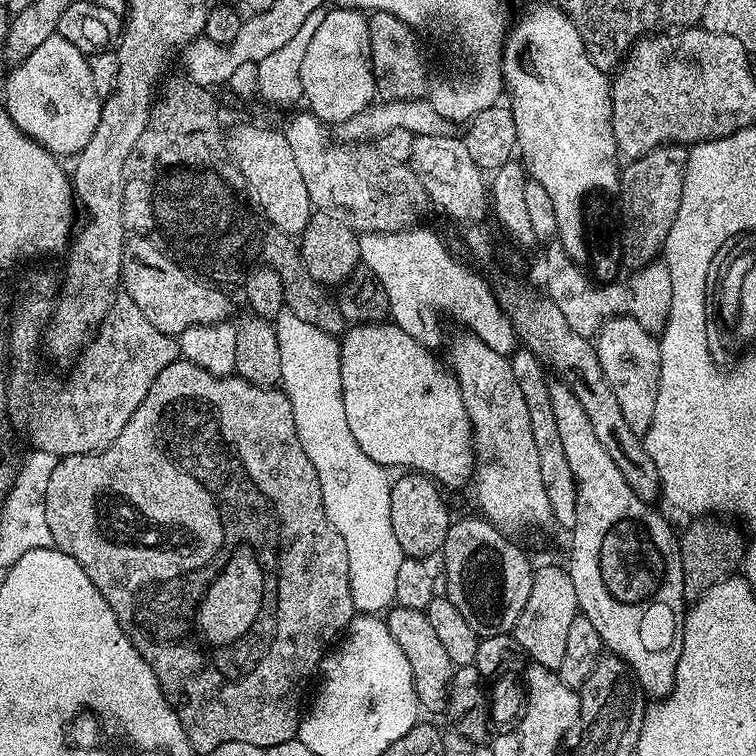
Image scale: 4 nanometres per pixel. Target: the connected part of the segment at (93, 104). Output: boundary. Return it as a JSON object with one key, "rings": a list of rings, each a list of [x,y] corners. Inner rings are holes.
{"rings":[[[58,34],[46,38],[34,54],[30,54],[26,59],[19,61],[16,68],[4,80],[4,100],[2,106],[10,114],[14,126],[22,130],[25,136],[31,140],[37,140],[41,146],[51,152],[57,158],[75,157],[90,142],[90,134],[98,126],[100,117],[100,106],[102,98],[94,94],[94,86],[90,82],[90,66],[88,65],[88,56],[81,54],[66,38]]]}

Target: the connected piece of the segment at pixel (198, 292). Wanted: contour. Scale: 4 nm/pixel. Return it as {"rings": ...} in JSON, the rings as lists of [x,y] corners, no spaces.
{"rings":[[[125,239],[120,278],[123,291],[128,291],[127,299],[133,300],[160,333],[179,336],[194,325],[219,324],[229,319],[232,306],[223,289],[198,279],[146,239]]]}

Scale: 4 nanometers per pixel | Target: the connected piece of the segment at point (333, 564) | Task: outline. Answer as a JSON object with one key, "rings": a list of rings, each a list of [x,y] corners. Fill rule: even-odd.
{"rings":[[[178,358],[173,364],[166,366],[166,370],[158,374],[158,378],[154,378],[146,398],[142,398],[142,406],[134,410],[130,422],[122,426],[122,434],[114,438],[110,447],[94,454],[62,456],[57,459],[54,470],[50,473],[50,482],[46,482],[44,509],[46,510],[46,526],[50,526],[53,545],[58,551],[70,554],[70,558],[74,558],[74,562],[78,562],[78,566],[86,570],[90,582],[98,586],[102,598],[110,602],[110,610],[114,610],[114,618],[118,618],[118,626],[122,626],[134,650],[138,650],[138,654],[142,654],[150,670],[154,670],[162,694],[178,714],[178,722],[184,720],[184,716],[188,716],[188,720],[196,716],[196,724],[181,724],[190,746],[196,744],[192,750],[193,753],[197,748],[204,748],[204,744],[208,744],[208,748],[214,751],[226,742],[250,742],[250,746],[278,746],[287,740],[297,739],[302,719],[302,698],[308,680],[315,668],[317,671],[321,665],[327,650],[332,646],[330,645],[332,640],[334,639],[334,642],[347,629],[356,611],[349,588],[349,558],[346,553],[346,542],[343,541],[342,534],[334,530],[326,517],[321,482],[318,481],[313,462],[310,458],[306,458],[306,450],[302,442],[298,442],[292,403],[283,390],[279,387],[259,388],[235,374],[215,376],[194,366],[194,362]],[[250,486],[256,486],[254,490],[269,491],[268,500],[264,500],[264,508],[268,508],[268,516],[260,516],[260,512],[252,516],[252,524],[256,524],[256,528],[264,528],[260,536],[252,536],[252,540],[260,540],[260,548],[252,544],[252,560],[260,564],[260,588],[248,588],[248,592],[252,592],[252,596],[248,596],[248,612],[252,612],[252,620],[244,620],[244,624],[240,624],[240,620],[232,620],[232,616],[228,616],[228,608],[224,606],[240,604],[238,600],[240,588],[236,588],[236,574],[238,574],[236,560],[230,560],[230,556],[234,556],[236,552],[234,538],[238,538],[238,534],[242,536],[242,530],[238,532],[238,526],[236,526],[236,518],[240,516],[240,510],[242,510],[242,500],[250,498],[246,492],[240,492],[240,490],[248,490]],[[220,612],[224,612],[224,632],[236,632],[236,640],[224,640],[224,644],[216,644],[216,648],[212,648],[210,652],[212,668],[216,668],[216,676],[224,676],[228,684],[236,684],[236,688],[244,688],[246,702],[242,704],[230,704],[230,696],[228,696],[228,700],[222,700],[222,706],[216,706],[216,698],[210,696],[204,702],[204,690],[200,690],[200,684],[204,684],[202,666],[206,658],[204,650],[208,648],[206,642],[218,640]]]}

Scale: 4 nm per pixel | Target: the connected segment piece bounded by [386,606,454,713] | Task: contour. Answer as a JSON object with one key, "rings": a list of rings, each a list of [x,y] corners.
{"rings":[[[393,606],[386,613],[386,623],[388,633],[394,638],[396,648],[402,650],[406,662],[410,662],[415,703],[419,707],[421,704],[428,712],[443,713],[448,706],[448,691],[454,666],[430,623],[427,611]]]}

